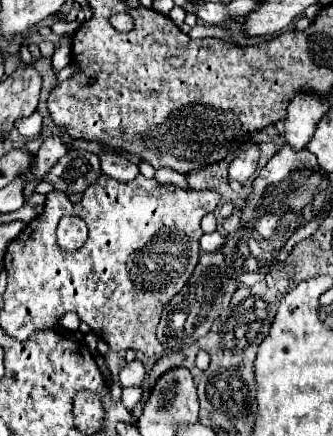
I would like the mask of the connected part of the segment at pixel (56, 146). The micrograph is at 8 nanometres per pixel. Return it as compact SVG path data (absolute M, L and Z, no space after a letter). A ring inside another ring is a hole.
M47 137L41 145L41 149L35 155L35 165L33 165L33 175L37 181L43 179L45 173L49 173L49 169L53 167L53 163L57 163L57 159L61 155L65 155L67 147L61 141L61 137Z

